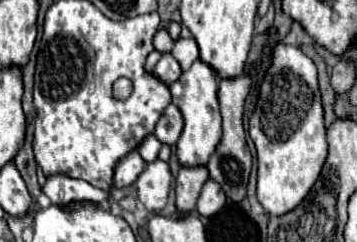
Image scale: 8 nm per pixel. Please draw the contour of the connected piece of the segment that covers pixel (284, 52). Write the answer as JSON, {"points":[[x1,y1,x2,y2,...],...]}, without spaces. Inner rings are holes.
{"points":[[276,43,272,47,272,63,266,69,266,75,260,83,258,103,248,119,248,133,258,153,258,201,270,215,284,215,292,211,308,195,322,171,328,153,318,71,314,61,300,47,284,43]]}

